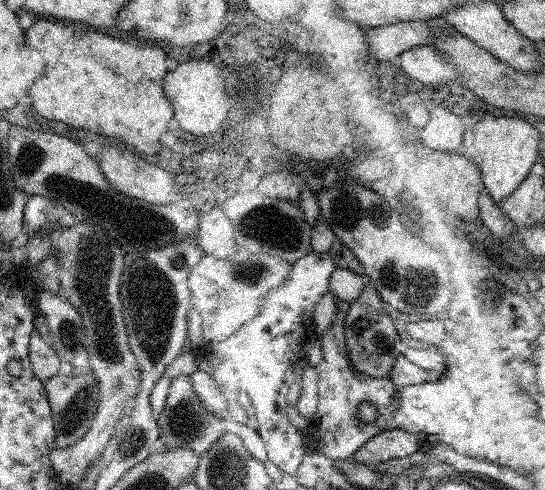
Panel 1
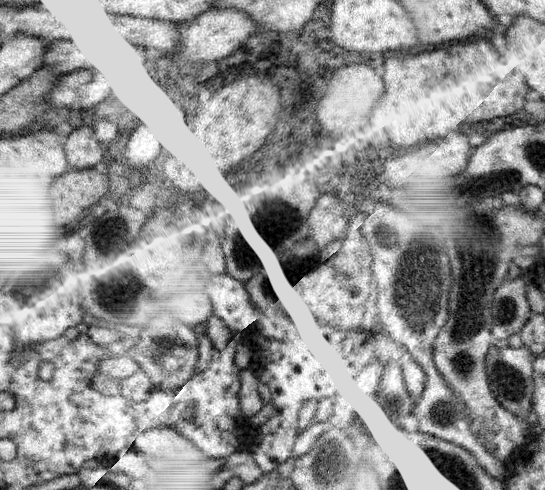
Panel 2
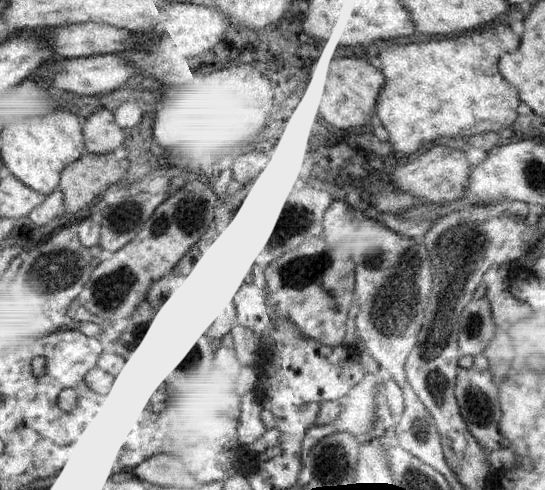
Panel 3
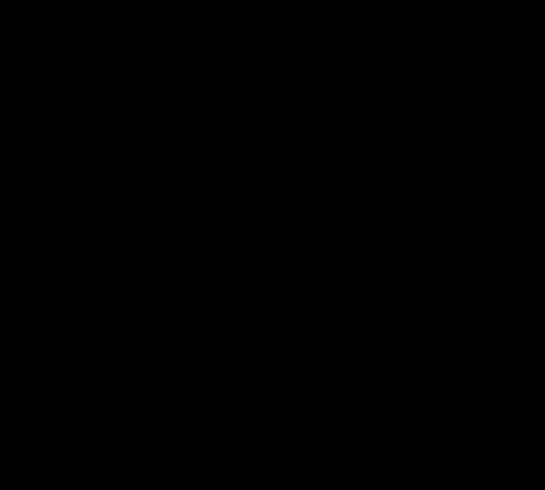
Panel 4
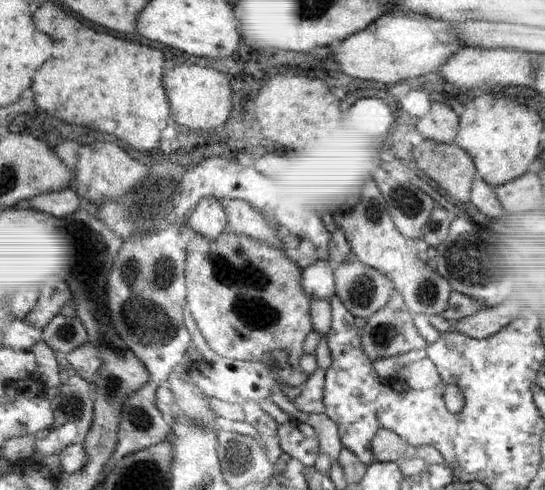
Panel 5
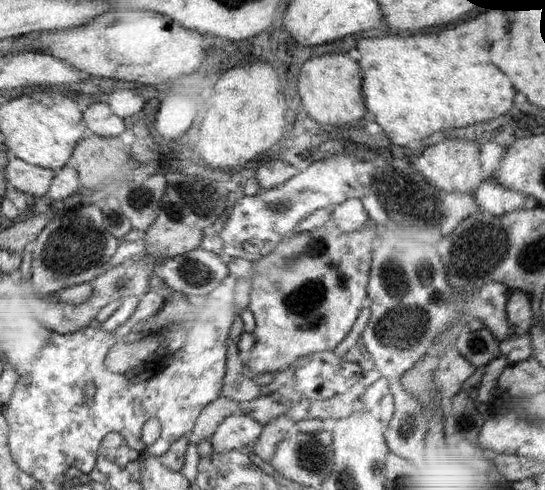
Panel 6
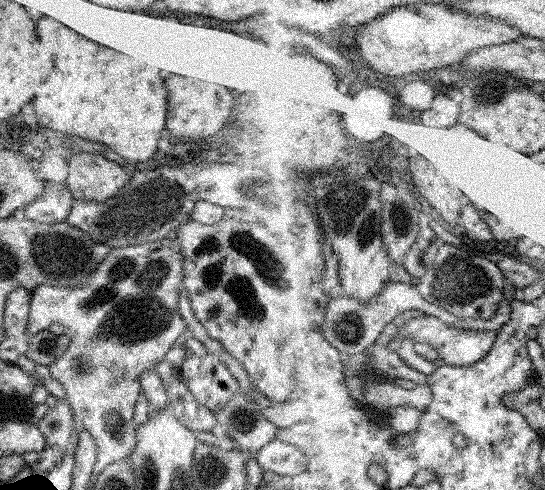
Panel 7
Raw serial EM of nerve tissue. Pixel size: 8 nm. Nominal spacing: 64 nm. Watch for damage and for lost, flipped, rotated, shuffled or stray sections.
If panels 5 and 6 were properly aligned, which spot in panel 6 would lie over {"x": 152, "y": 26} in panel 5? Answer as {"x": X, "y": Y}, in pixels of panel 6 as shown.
{"x": 369, "y": 20}

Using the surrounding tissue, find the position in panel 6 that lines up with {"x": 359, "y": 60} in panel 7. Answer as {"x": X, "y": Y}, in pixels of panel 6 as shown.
{"x": 194, "y": 65}

